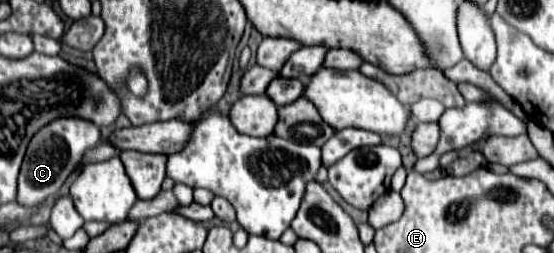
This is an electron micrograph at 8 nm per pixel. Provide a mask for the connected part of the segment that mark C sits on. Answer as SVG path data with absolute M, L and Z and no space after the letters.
M60 118L60 120L54 120L48 126L44 126L40 132L36 132L36 136L32 138L32 142L26 150L20 178L18 178L18 198L16 200L22 206L38 206L48 196L58 194L58 190L62 188L62 184L70 176L70 172L82 162L82 158L88 150L98 146L98 142L100 142L98 126L92 122L86 122L86 120Z

